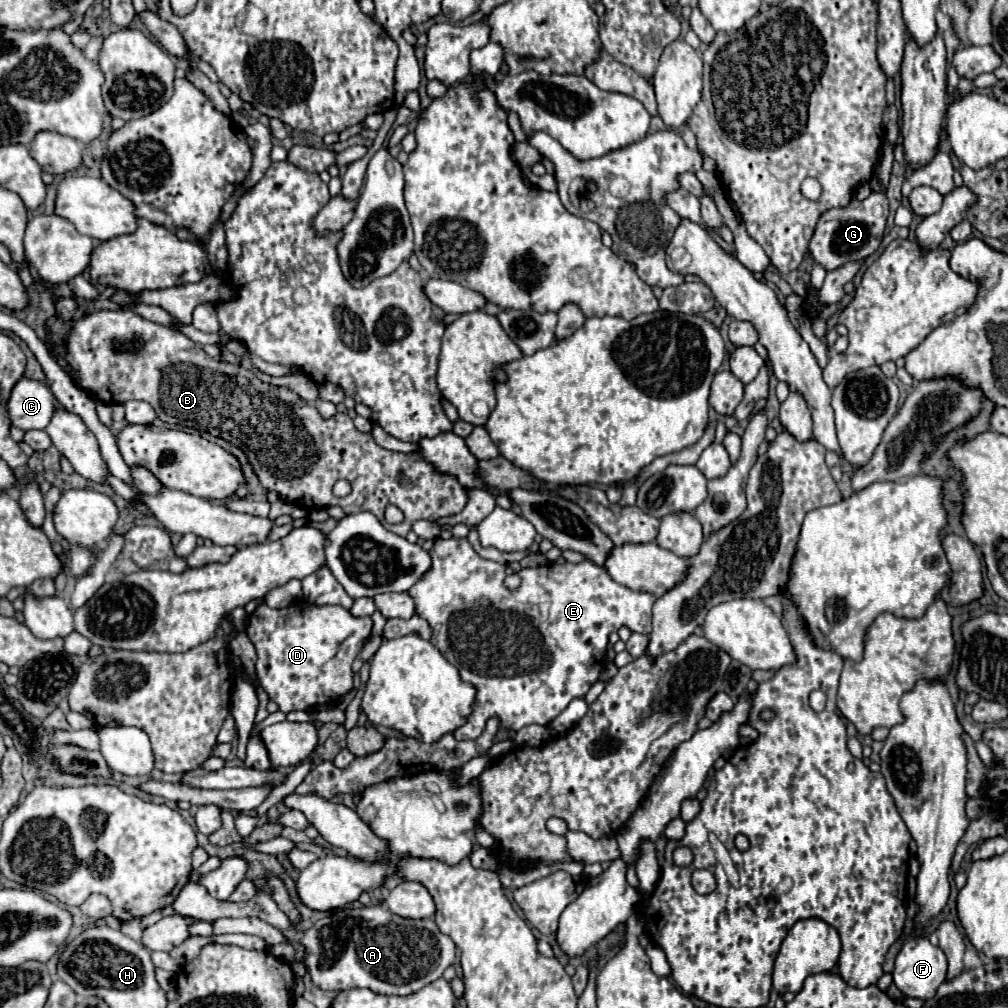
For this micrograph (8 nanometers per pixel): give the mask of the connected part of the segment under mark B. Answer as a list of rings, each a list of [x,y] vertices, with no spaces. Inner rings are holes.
[[[118,308],[118,310],[98,310],[98,312],[92,312],[92,314],[86,314],[86,316],[82,316],[80,320],[74,322],[74,326],[62,336],[60,342],[56,342],[56,344],[52,346],[52,350],[54,350],[56,356],[62,356],[62,358],[72,366],[74,374],[70,374],[70,376],[72,376],[72,378],[80,384],[80,388],[86,390],[92,398],[96,398],[96,400],[100,400],[100,402],[104,402],[104,404],[124,404],[124,402],[128,402],[128,400],[144,400],[144,402],[152,404],[154,410],[156,410],[156,414],[158,414],[158,418],[160,418],[162,422],[170,424],[170,426],[182,426],[182,428],[194,428],[194,430],[200,430],[200,428],[202,428],[204,432],[208,432],[208,434],[212,434],[212,436],[220,436],[220,438],[228,440],[230,444],[234,444],[236,448],[240,448],[240,450],[246,454],[246,458],[248,458],[248,462],[250,462],[254,474],[258,476],[262,488],[278,492],[280,498],[282,498],[284,502],[288,502],[288,504],[302,506],[302,508],[306,508],[306,510],[320,510],[320,508],[328,508],[328,506],[340,506],[346,514],[356,514],[356,512],[366,512],[366,510],[368,510],[368,512],[372,512],[372,514],[384,524],[384,528],[388,528],[390,532],[394,532],[394,534],[398,534],[398,536],[406,536],[406,534],[410,532],[412,522],[416,522],[416,520],[436,520],[436,518],[442,518],[442,516],[454,516],[454,514],[460,514],[460,512],[466,508],[466,504],[468,504],[468,490],[466,490],[464,486],[460,486],[456,478],[446,476],[446,474],[438,474],[438,472],[432,468],[432,464],[428,464],[418,452],[410,452],[410,454],[388,452],[386,448],[380,448],[380,446],[372,440],[372,434],[364,434],[364,432],[356,430],[356,426],[354,426],[354,422],[352,422],[352,418],[350,418],[348,414],[336,412],[332,418],[324,420],[324,418],[318,414],[318,410],[316,410],[312,404],[306,404],[296,392],[292,392],[292,390],[288,390],[288,388],[278,388],[278,386],[268,384],[268,382],[262,382],[252,370],[242,368],[238,362],[230,364],[230,362],[224,362],[224,360],[216,360],[216,358],[208,356],[208,354],[202,350],[200,344],[192,342],[192,340],[186,338],[182,332],[172,330],[172,328],[168,328],[168,326],[154,324],[154,322],[150,322],[150,320],[146,320],[146,318],[138,316],[138,314],[134,314],[132,310]],[[338,480],[348,480],[348,482],[352,484],[352,492],[350,492],[346,498],[336,498],[336,496],[332,494],[332,486],[334,486]],[[388,504],[394,504],[394,506],[398,506],[398,508],[402,510],[402,514],[404,514],[404,522],[402,522],[402,524],[388,524],[388,522],[386,522],[384,510],[386,510]]]

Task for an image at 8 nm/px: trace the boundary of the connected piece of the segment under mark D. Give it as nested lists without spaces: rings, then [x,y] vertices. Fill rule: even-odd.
[[[264,602],[250,616],[246,636],[252,640],[258,660],[256,674],[284,714],[294,710],[310,712],[314,706],[338,702],[352,690],[352,662],[360,654],[372,630],[372,620],[354,618],[342,606],[292,604],[274,610]]]

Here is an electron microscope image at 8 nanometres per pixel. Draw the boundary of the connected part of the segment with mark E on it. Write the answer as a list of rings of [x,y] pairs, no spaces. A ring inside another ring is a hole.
[[[438,538],[430,556],[430,572],[414,584],[408,594],[416,600],[416,614],[428,620],[432,628],[432,644],[460,670],[462,680],[474,684],[478,690],[474,714],[456,730],[456,740],[478,738],[492,716],[496,716],[500,728],[508,732],[516,732],[528,724],[548,726],[574,698],[584,698],[590,686],[598,680],[610,632],[618,632],[622,626],[640,634],[650,632],[656,596],[616,584],[604,568],[588,560],[578,564],[564,562],[522,568],[522,584],[516,590],[510,590],[504,586],[508,566],[480,558],[464,538]]]

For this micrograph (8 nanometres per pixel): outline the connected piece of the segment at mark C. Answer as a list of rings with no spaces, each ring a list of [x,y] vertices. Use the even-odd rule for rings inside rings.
[[[20,378],[8,400],[12,426],[22,430],[44,430],[56,412],[50,386],[38,380]]]

